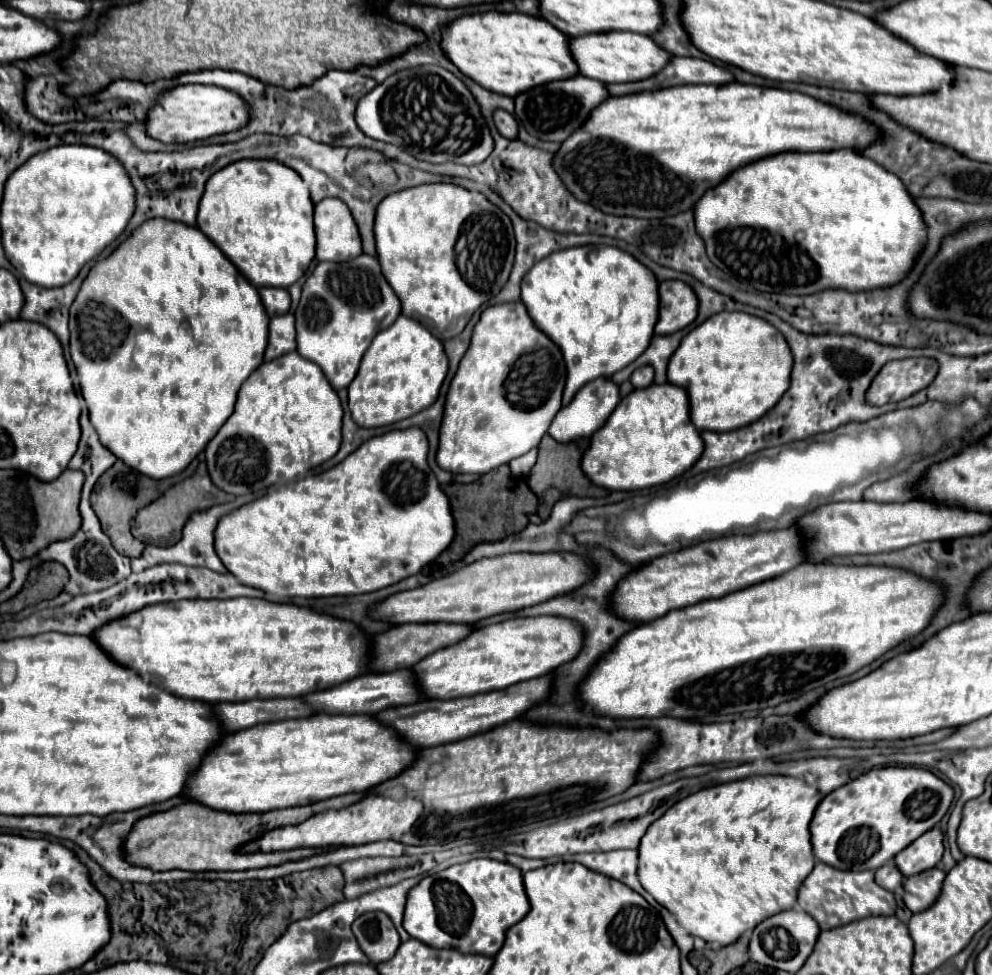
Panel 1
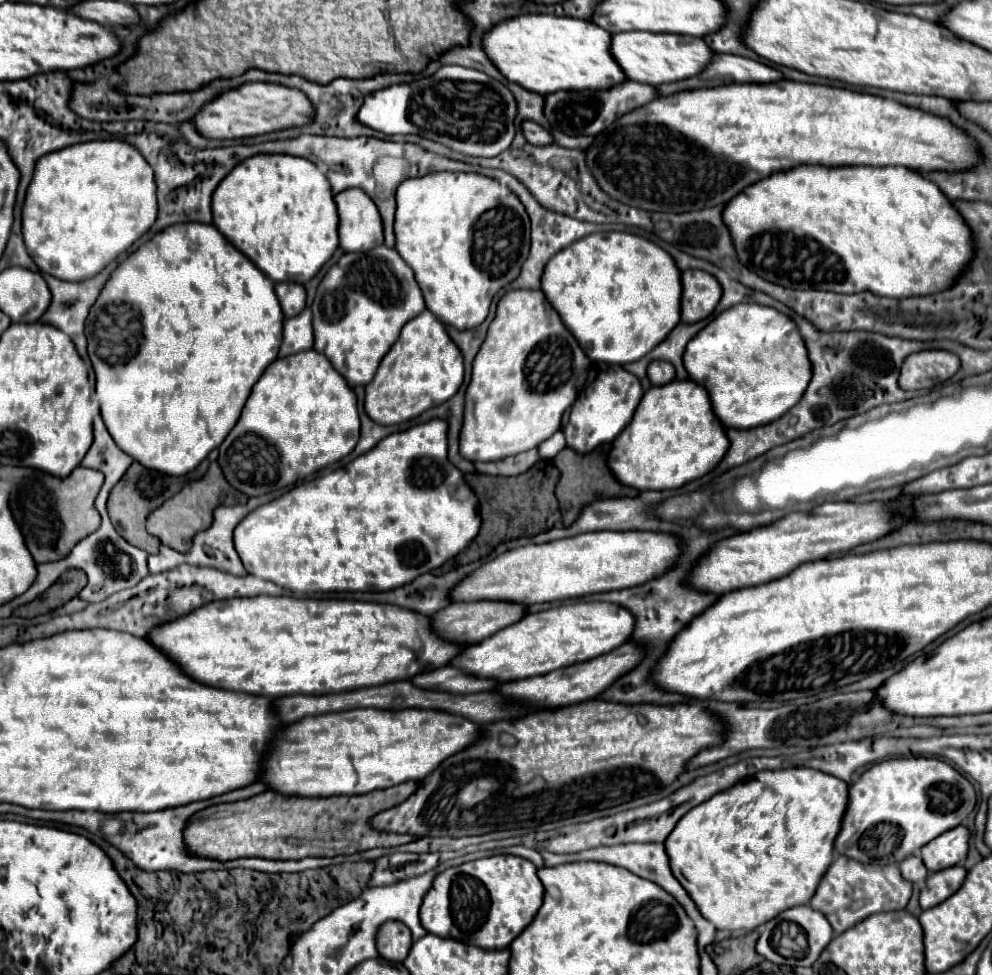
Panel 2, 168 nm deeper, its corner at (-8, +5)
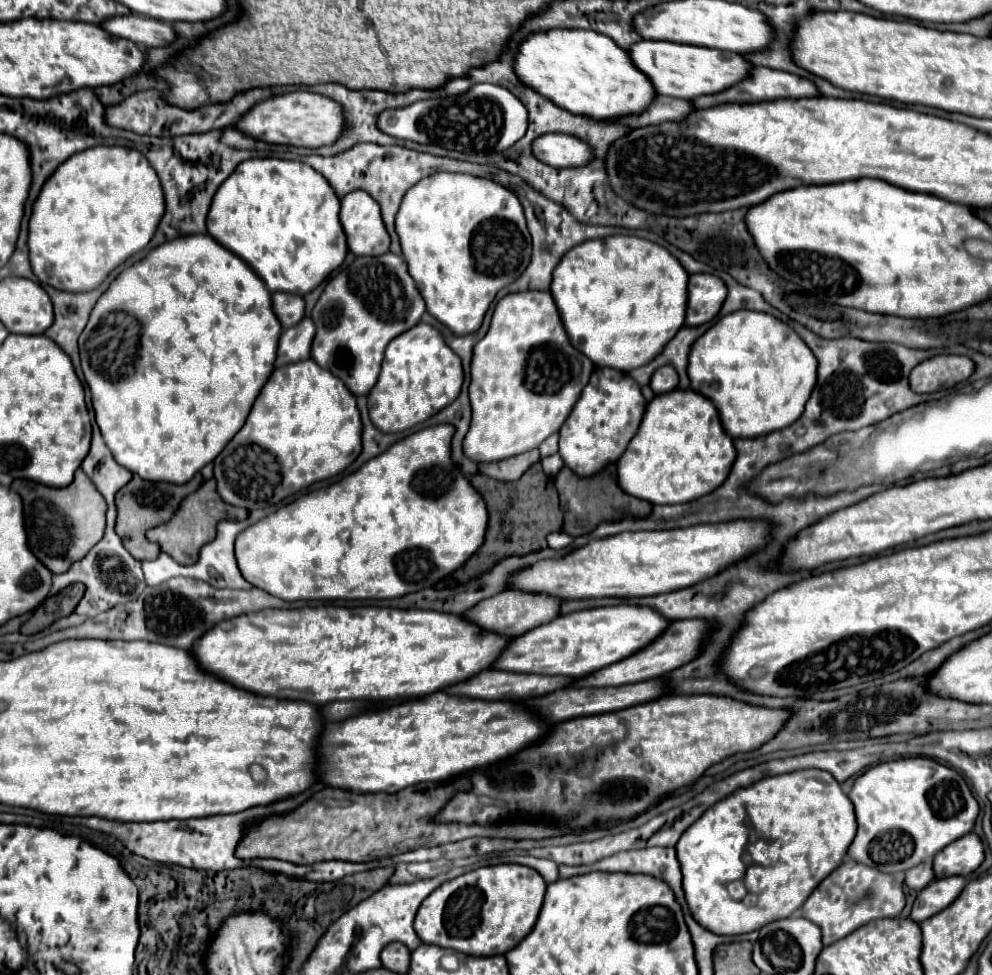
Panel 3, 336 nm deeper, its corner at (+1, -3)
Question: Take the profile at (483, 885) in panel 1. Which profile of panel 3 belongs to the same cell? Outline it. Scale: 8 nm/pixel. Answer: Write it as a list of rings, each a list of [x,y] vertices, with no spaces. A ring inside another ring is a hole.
[[[499,864],[499,866],[485,866],[463,876],[457,876],[445,884],[441,884],[429,898],[425,898],[423,906],[419,906],[415,916],[415,932],[425,944],[435,944],[441,948],[451,948],[463,954],[473,956],[493,956],[505,954],[515,948],[535,926],[543,896],[545,896],[547,882],[543,876],[521,864]]]

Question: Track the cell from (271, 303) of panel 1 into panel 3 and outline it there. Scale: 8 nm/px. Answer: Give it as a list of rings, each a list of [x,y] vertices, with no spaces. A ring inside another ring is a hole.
[[[275,292],[273,294],[273,312],[277,314],[283,328],[295,326],[305,316],[305,300],[297,294]]]

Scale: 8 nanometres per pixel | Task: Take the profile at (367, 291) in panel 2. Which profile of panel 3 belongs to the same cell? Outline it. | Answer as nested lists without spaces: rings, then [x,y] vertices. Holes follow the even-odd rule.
[[[387,252],[383,256],[359,256],[351,264],[351,282],[349,282],[349,268],[337,272],[325,286],[321,298],[317,300],[311,312],[311,318],[317,326],[317,334],[311,346],[311,356],[321,368],[339,376],[355,396],[367,396],[379,378],[385,346],[395,336],[413,328],[421,320],[423,312],[425,312],[425,302],[413,278],[409,276],[409,270],[401,256],[393,252]]]

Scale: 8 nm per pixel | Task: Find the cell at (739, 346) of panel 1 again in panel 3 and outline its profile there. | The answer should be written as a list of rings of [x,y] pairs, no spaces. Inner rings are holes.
[[[737,310],[715,322],[693,344],[689,356],[689,378],[695,392],[713,400],[727,434],[733,438],[757,438],[791,426],[803,414],[805,402],[817,384],[817,358],[789,324],[767,312]]]

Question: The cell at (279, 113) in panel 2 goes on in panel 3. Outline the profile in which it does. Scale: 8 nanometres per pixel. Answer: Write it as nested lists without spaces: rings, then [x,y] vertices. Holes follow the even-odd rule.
[[[291,92],[285,96],[275,96],[265,102],[259,102],[237,122],[237,128],[253,138],[273,144],[321,148],[333,146],[347,130],[347,122],[343,108],[331,98],[323,98],[321,94],[313,92]]]

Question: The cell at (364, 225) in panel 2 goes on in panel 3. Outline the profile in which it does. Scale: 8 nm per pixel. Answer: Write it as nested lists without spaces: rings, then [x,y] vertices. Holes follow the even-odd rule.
[[[355,190],[341,200],[341,224],[349,250],[355,256],[381,256],[389,252],[391,238],[383,224],[381,206],[365,190]]]

